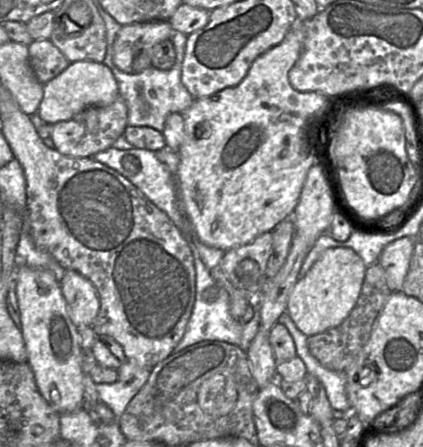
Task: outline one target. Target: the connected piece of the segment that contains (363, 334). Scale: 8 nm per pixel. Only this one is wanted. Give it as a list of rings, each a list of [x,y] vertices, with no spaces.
[[[379,262],[367,267],[359,298],[347,318],[340,325],[307,338],[311,355],[328,370],[347,371],[369,340],[373,323],[391,294],[392,291],[386,283],[384,269]]]

